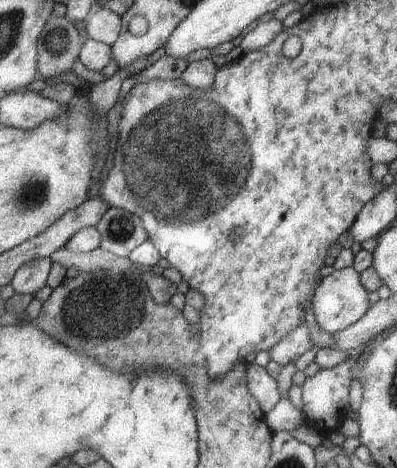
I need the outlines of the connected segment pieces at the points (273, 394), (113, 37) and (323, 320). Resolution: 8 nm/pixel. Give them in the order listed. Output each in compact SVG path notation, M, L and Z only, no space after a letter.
M246 363L248 388L251 394L258 400L261 410L268 414L280 401L276 379L272 378L265 368L256 364Z
M104 6L96 7L85 23L86 34L89 39L110 47L119 40L122 33L122 16Z
M356 268L336 270L330 276L326 276L320 282L320 286L316 288L314 296L312 296L312 307L318 326L322 331L332 335L355 324L360 318L364 317L364 314L372 306L368 295L368 290L362 285L360 272Z

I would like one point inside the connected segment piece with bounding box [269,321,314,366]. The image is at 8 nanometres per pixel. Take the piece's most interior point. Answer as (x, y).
(289, 349)

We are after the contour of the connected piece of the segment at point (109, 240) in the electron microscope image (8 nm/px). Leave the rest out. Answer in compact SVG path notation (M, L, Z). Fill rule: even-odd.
M110 207L95 228L102 236L102 246L115 256L128 257L128 254L148 240L140 216L122 208Z

